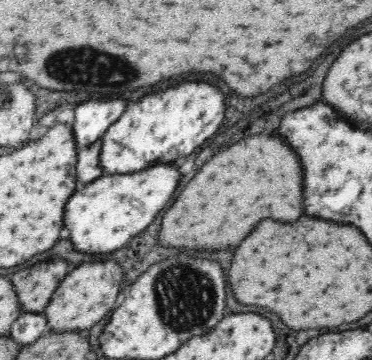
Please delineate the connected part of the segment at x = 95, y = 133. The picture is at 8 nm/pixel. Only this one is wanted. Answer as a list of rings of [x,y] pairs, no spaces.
[[[87,101],[74,109],[72,132],[78,149],[102,139],[112,123],[127,109],[127,101]]]

